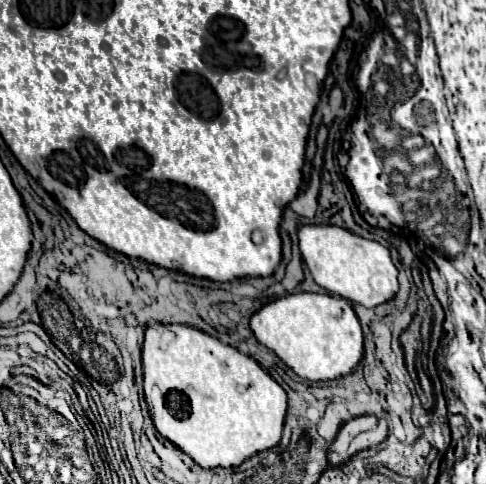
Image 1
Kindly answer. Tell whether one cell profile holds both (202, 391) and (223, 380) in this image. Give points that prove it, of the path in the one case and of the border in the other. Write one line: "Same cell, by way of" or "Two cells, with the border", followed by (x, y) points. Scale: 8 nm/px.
Same cell, by way of (213, 383)

